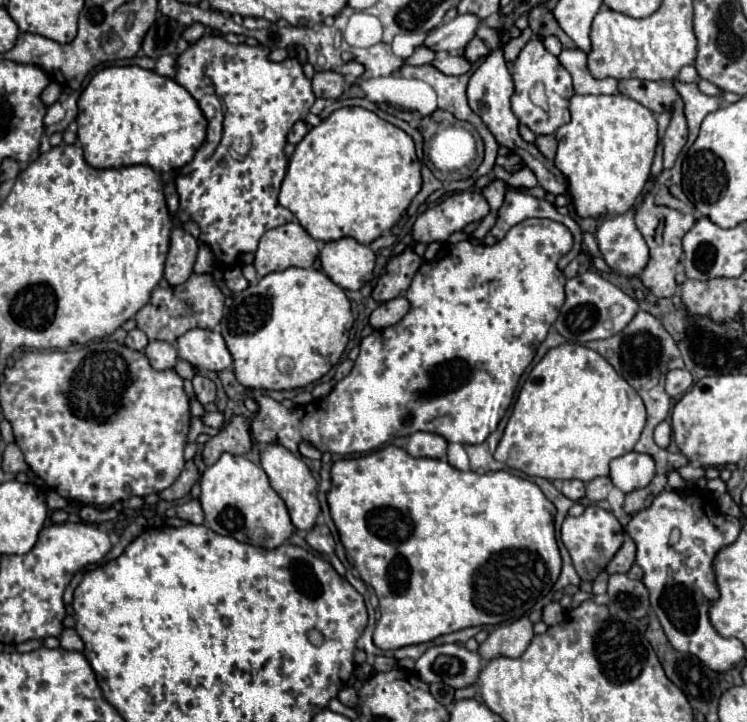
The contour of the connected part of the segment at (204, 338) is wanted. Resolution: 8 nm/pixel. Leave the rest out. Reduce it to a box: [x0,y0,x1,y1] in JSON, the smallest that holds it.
[177,330,233,372]

